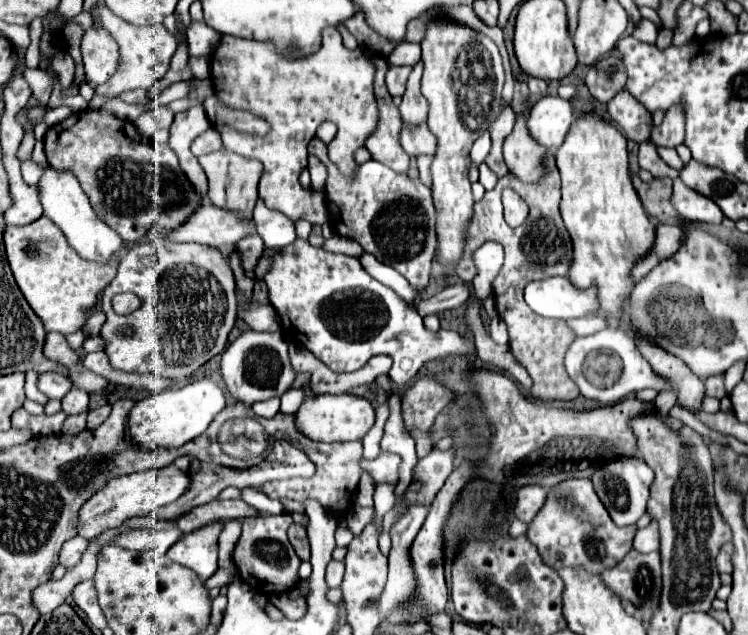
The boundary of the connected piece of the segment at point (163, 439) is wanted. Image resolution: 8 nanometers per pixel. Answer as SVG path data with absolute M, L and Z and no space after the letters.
M202 378L182 388L168 388L164 392L156 392L136 402L128 416L128 436L138 446L142 444L148 448L156 446L178 448L200 436L224 406L226 406L224 386L214 378Z

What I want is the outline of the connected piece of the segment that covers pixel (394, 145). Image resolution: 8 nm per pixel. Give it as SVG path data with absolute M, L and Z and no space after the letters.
M362 48L362 50L376 68L374 94L376 94L376 102L378 102L378 110L380 110L378 126L372 132L372 136L368 136L366 148L368 148L368 152L372 154L374 160L394 168L396 172L406 172L410 156L404 152L404 148L398 142L398 134L400 134L400 128L402 128L402 118L400 118L398 106L392 102L392 96L390 96L390 92L386 90L386 84L384 84L384 76L386 76L386 70L388 70L386 60L376 56L374 52L370 54L370 50L366 50L366 48Z

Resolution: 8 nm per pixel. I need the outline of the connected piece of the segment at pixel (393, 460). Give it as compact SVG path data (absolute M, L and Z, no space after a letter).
M380 452L380 456L376 460L366 460L362 458L360 464L366 468L370 464L370 476L376 482L396 482L398 480L398 464L400 464L400 456L392 454L392 452Z

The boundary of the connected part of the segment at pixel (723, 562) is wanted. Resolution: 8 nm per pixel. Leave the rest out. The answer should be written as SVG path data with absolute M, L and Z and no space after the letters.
M724 544L724 548L720 550L718 558L716 558L716 564L718 564L718 572L732 572L732 562L730 562L730 556L732 556L732 544Z

